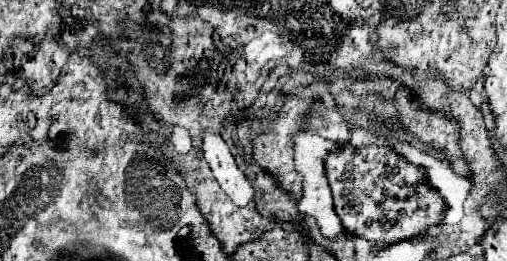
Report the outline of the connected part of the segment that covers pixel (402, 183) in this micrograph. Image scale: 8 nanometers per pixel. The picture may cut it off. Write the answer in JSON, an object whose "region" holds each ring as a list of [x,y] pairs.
{"region":[[[346,143],[342,153],[328,155],[326,175],[334,197],[334,209],[344,227],[372,245],[410,239],[440,223],[444,201],[426,185],[424,167],[408,163],[388,145],[352,147]]]}

